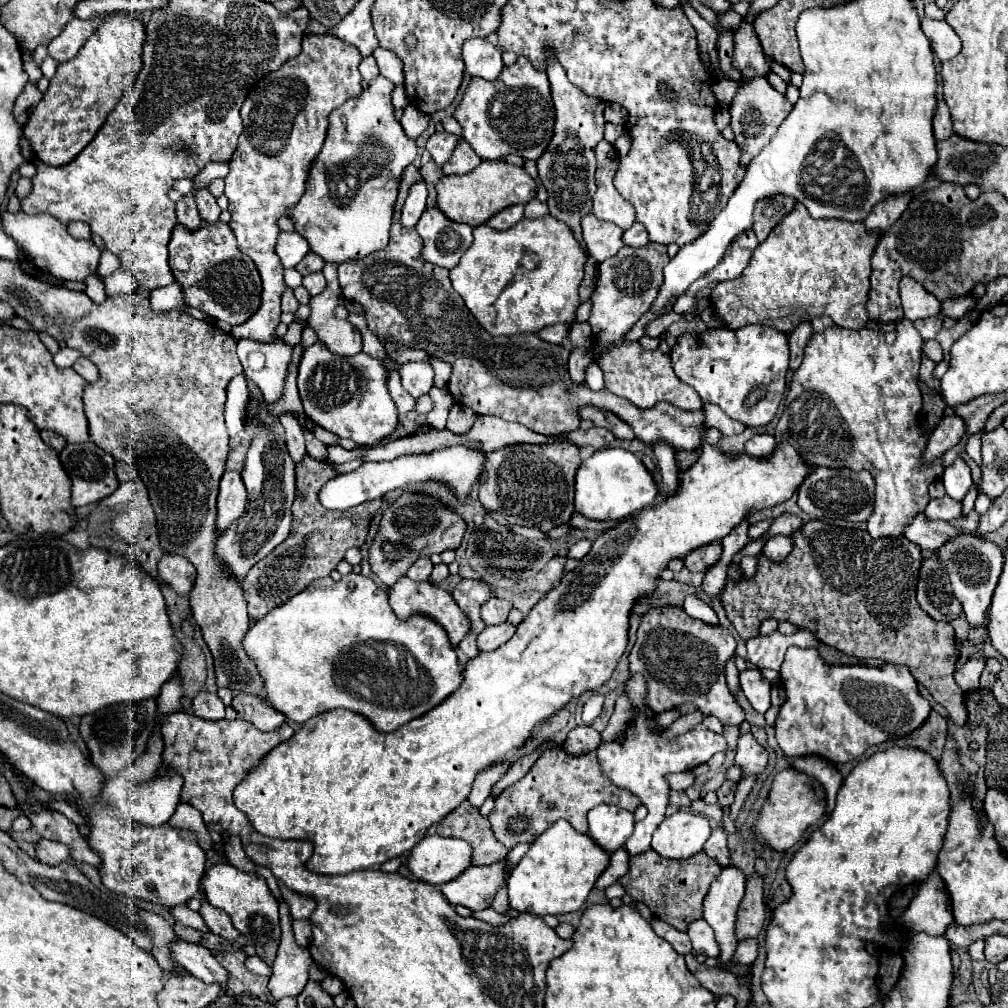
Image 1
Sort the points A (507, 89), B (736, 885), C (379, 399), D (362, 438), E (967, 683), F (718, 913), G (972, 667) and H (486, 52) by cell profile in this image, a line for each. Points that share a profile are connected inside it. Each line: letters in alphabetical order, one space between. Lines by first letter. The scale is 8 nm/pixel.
A
B F
C D
E G
H

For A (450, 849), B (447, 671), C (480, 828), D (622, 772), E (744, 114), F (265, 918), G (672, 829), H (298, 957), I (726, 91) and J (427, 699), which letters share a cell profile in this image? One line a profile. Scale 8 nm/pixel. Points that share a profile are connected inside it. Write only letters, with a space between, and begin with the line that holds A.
A
B J
C
D
E
F
G
H
I

